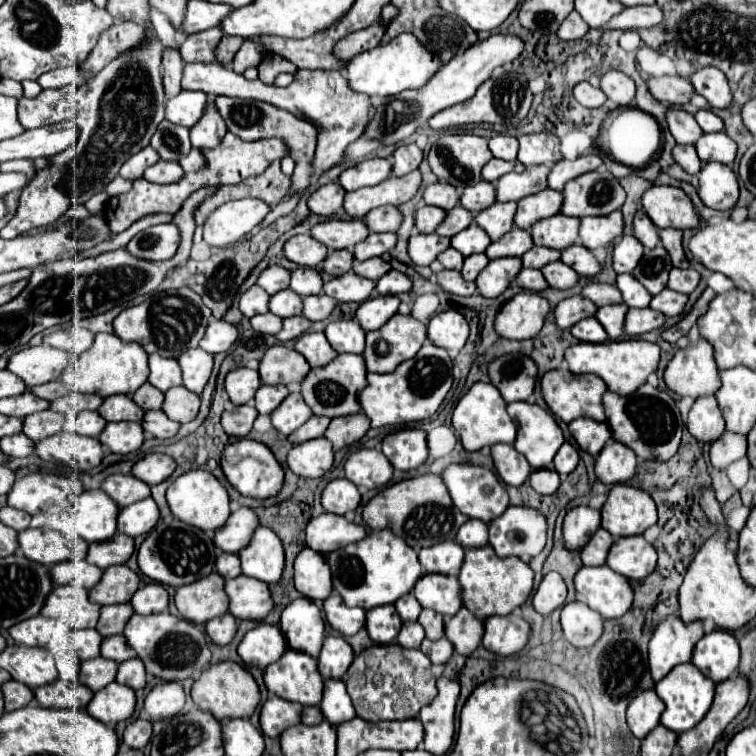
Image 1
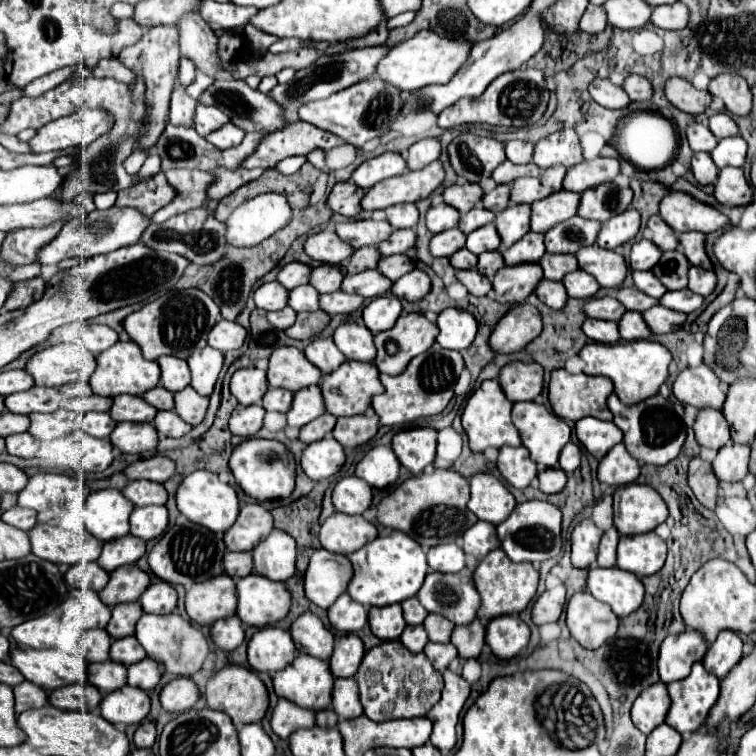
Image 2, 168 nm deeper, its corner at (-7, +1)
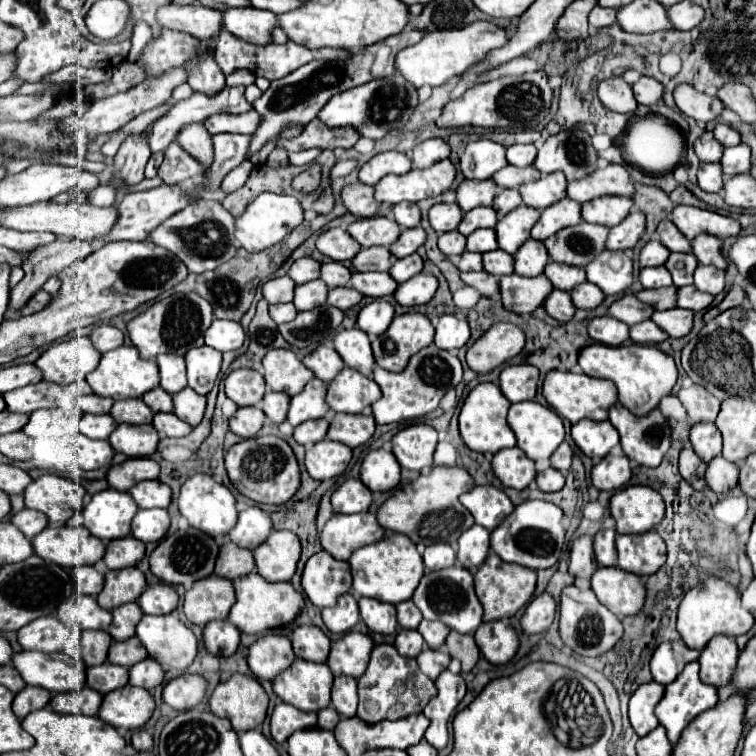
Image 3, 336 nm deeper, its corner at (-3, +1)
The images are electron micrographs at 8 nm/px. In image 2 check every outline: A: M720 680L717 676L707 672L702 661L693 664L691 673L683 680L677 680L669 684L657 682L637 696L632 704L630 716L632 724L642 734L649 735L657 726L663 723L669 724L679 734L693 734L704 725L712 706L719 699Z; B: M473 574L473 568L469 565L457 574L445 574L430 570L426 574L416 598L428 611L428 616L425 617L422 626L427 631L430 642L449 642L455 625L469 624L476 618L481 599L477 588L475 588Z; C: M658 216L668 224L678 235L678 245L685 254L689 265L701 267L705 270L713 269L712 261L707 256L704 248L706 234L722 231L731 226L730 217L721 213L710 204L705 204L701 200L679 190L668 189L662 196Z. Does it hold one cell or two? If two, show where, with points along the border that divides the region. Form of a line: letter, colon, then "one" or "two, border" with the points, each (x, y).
A: two, border (666, 685), (670, 705), (665, 714), (665, 722)
B: two, border (428, 613), (440, 613), (455, 624)
C: two, border (678, 235), (682, 231), (688, 230), (701, 231), (705, 235)

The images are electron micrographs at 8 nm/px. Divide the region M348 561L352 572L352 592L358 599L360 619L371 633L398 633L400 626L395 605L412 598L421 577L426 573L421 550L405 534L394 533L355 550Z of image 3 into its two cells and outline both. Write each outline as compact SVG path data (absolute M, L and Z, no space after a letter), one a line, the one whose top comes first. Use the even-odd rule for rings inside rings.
M399 533L355 550L348 561L352 572L352 592L357 598L375 598L394 605L412 598L426 573L421 550L409 537Z
M358 597L360 619L371 633L394 634L400 629L394 604L379 602L375 598Z

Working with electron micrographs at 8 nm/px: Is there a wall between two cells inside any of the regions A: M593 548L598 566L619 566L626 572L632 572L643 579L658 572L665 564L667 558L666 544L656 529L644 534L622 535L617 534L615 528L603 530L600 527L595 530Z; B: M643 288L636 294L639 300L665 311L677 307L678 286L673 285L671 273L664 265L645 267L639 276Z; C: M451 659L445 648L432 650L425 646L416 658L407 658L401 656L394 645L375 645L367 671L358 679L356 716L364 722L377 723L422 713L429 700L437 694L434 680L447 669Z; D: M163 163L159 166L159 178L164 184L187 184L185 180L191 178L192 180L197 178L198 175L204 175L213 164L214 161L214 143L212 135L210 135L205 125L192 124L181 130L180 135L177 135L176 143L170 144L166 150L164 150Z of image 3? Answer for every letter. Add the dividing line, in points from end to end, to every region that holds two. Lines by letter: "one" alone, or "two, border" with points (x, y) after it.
A: two, border (617, 534), (615, 536), (616, 565)
B: two, border (672, 285), (658, 287), (644, 289)
C: two, border (416, 658), (417, 666), (433, 681)
D: two, border (175, 143), (178, 143), (205, 171)

